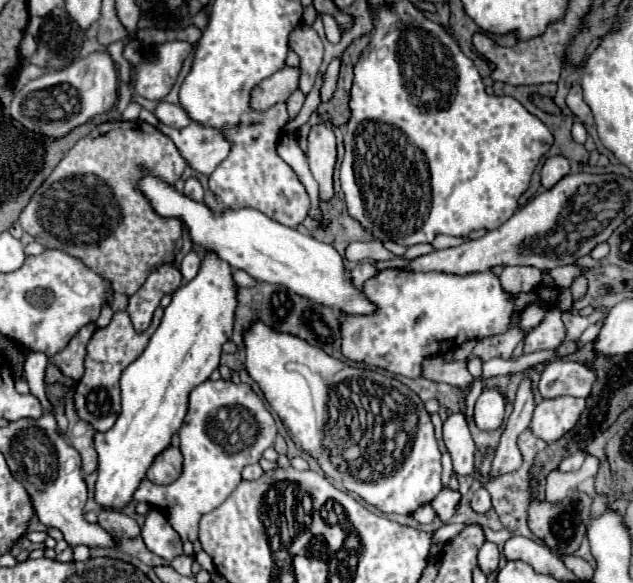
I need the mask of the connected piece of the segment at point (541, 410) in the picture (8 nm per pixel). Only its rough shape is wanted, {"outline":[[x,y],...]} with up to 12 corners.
{"outline":[[548,399],[536,405],[530,431],[546,443],[562,439],[586,401]]}

